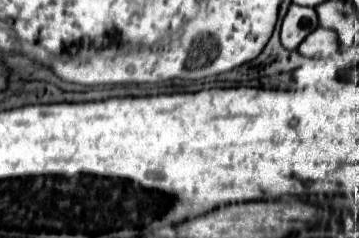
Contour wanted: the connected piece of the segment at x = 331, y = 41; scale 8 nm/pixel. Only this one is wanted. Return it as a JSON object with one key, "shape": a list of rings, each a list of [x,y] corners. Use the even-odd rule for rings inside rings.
{"shape":[[[319,27],[299,45],[299,53],[305,57],[329,57],[339,49],[339,37],[335,31]]]}

